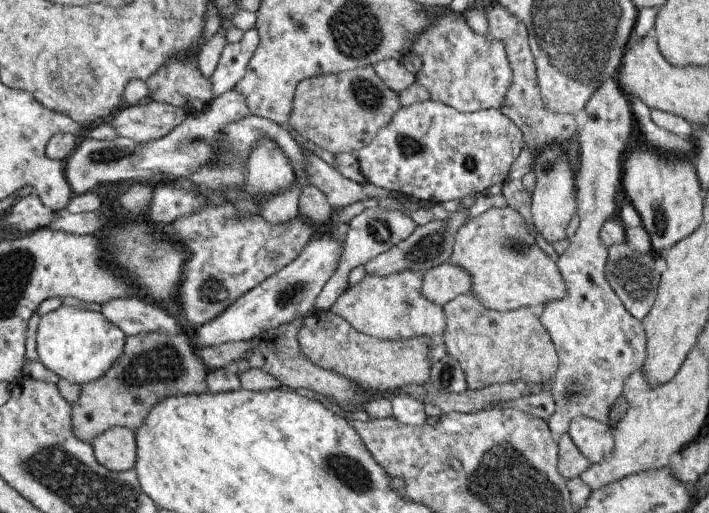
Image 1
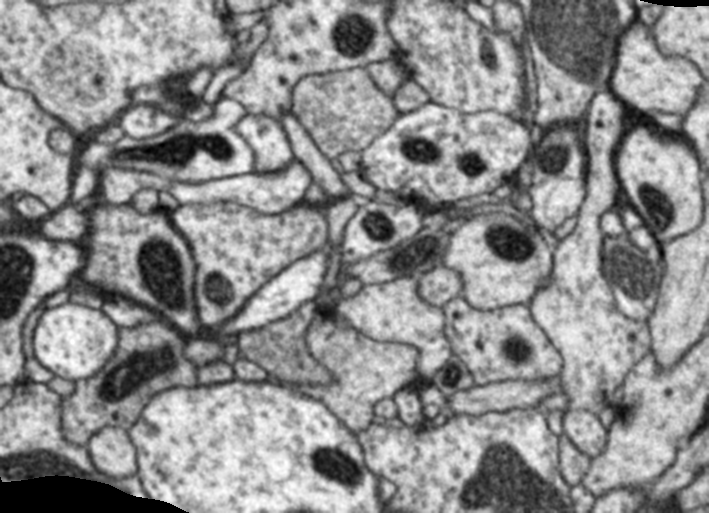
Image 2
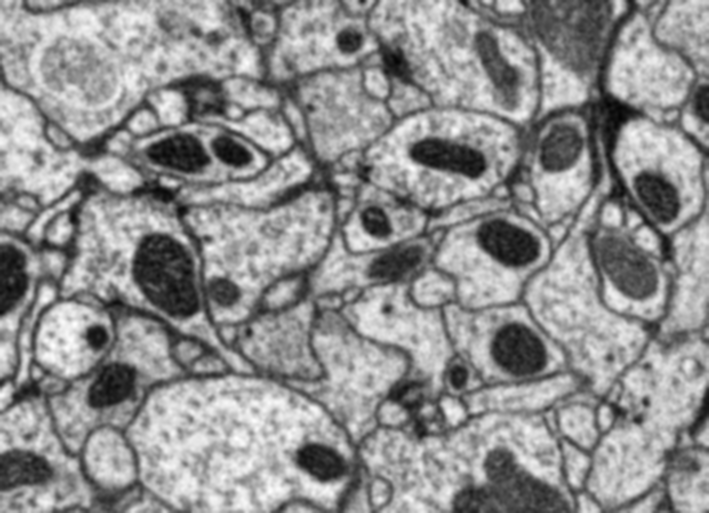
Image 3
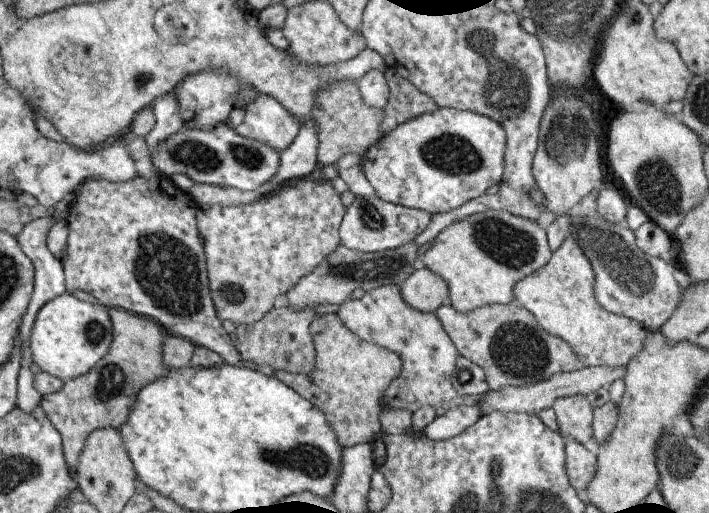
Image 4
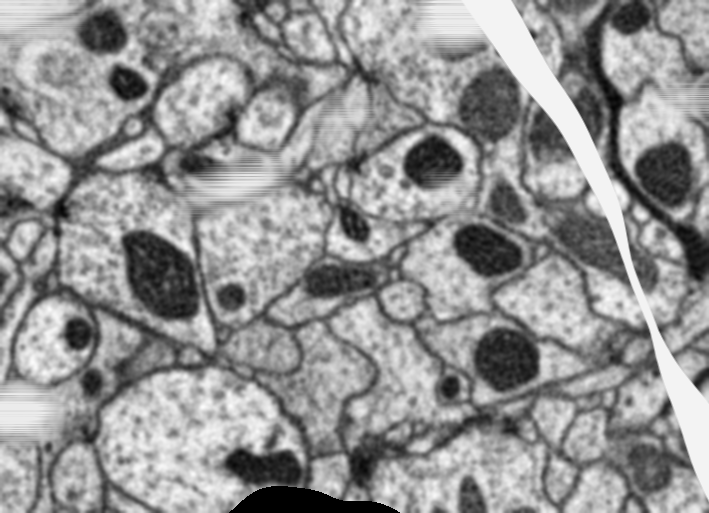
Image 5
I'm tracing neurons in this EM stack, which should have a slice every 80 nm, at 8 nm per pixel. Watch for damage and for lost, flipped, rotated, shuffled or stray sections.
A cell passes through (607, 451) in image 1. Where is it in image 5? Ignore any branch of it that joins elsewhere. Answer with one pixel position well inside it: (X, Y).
(553, 415)

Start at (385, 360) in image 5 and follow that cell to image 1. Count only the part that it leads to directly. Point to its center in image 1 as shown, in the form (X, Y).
(392, 307)

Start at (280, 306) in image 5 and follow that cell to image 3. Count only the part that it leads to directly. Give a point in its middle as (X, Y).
(338, 270)

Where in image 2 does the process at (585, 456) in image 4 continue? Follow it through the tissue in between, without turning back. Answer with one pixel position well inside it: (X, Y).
(572, 463)

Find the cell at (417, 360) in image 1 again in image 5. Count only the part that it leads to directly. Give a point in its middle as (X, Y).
(329, 374)

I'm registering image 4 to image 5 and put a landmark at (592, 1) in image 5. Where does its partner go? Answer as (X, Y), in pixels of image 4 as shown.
(583, 6)

